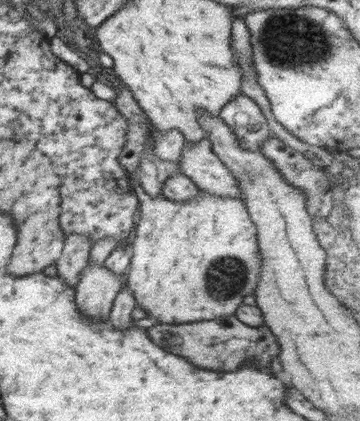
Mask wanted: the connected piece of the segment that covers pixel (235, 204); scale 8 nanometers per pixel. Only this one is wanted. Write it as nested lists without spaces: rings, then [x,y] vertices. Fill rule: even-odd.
[[[130,174],[130,183],[137,196],[139,207],[135,226],[135,235],[130,240],[132,246],[132,256],[125,275],[125,285],[132,291],[136,299],[136,305],[141,306],[149,317],[161,321],[161,323],[185,323],[185,321],[211,321],[221,315],[233,315],[235,310],[243,304],[243,297],[254,293],[254,287],[258,282],[258,271],[260,270],[260,256],[258,253],[258,243],[256,237],[256,227],[249,217],[248,209],[241,198],[228,198],[225,196],[210,194],[209,192],[199,192],[197,197],[189,201],[178,202],[163,196],[158,198],[149,196],[139,185],[139,182]]]

